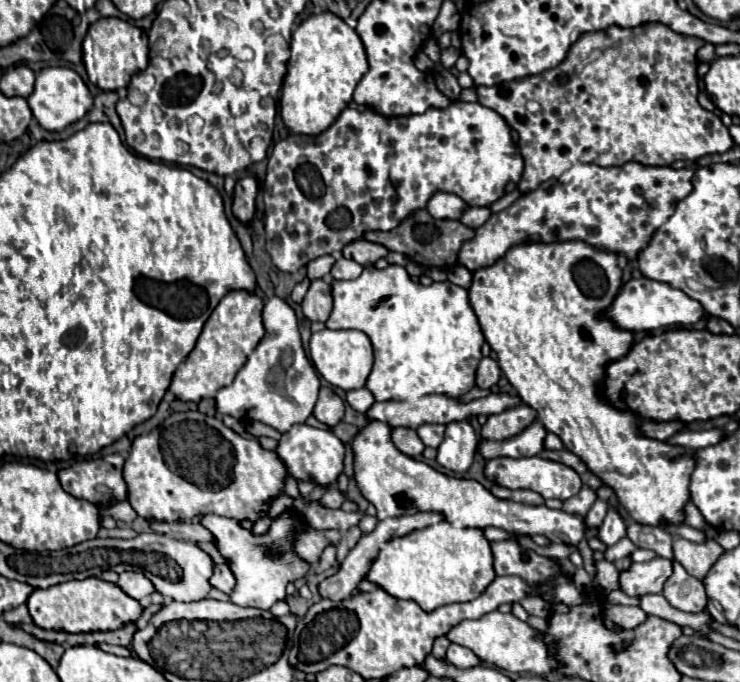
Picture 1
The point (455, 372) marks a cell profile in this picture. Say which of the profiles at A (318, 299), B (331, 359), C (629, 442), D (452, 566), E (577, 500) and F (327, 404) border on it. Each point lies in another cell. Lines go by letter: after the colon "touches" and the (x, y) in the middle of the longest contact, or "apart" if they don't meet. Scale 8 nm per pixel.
A: touches (332, 300)
B: touches (370, 342)
C: touches (476, 315)
D: apart
E: apart
F: apart

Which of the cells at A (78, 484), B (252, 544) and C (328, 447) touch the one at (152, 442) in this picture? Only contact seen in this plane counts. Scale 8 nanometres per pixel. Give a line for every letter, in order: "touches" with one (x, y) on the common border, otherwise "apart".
A: touches (124, 479)
B: touches (219, 515)
C: touches (282, 461)

